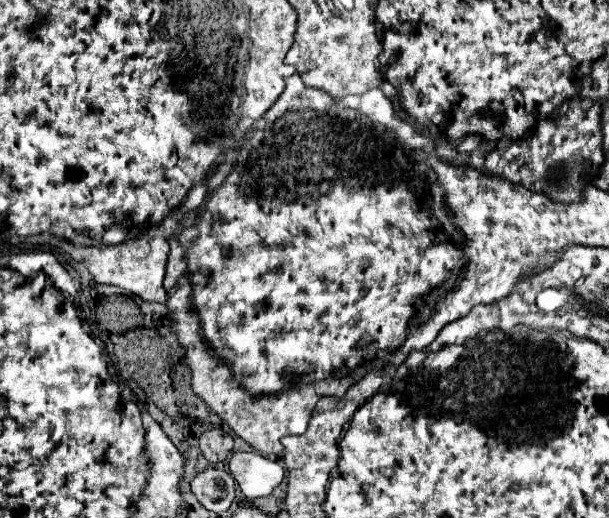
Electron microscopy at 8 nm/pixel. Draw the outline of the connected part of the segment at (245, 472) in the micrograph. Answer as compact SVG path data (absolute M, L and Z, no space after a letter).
M235 451L229 461L229 471L237 479L239 489L247 499L267 497L285 477L283 467L259 453Z

